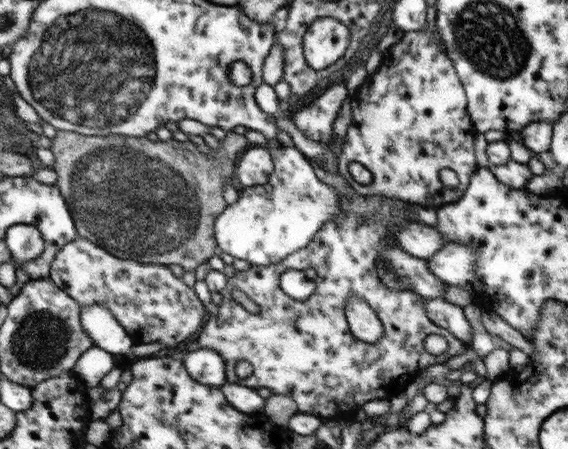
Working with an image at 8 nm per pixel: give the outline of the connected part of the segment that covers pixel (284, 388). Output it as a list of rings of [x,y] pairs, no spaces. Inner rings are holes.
[[[354,192],[351,196],[339,193],[339,207],[343,214],[322,223],[312,241],[300,250],[293,251],[292,257],[267,266],[250,266],[245,271],[236,270],[227,278],[226,285],[219,291],[222,296],[217,305],[216,315],[210,316],[202,327],[198,337],[188,343],[176,359],[182,359],[189,351],[199,347],[212,349],[222,357],[225,363],[227,382],[242,385],[254,390],[266,388],[272,394],[288,396],[296,404],[296,412],[316,416],[320,419],[343,418],[352,421],[352,412],[372,400],[390,400],[394,395],[404,392],[406,386],[419,374],[420,370],[435,363],[444,364],[450,357],[465,353],[465,345],[446,328],[438,327],[425,314],[423,297],[406,288],[389,288],[382,283],[377,274],[375,261],[379,259],[385,247],[395,245],[393,227],[414,222],[412,214],[407,212],[409,204],[404,200],[388,196],[363,196]],[[287,269],[310,273],[315,282],[314,291],[303,300],[288,297],[279,286],[279,275]],[[237,288],[243,291],[258,306],[257,313],[250,313],[236,303],[230,291]],[[355,295],[364,299],[368,307],[376,313],[383,327],[382,335],[374,343],[366,343],[355,337],[346,324],[344,305],[349,297]],[[430,333],[441,335],[447,341],[447,350],[438,356],[428,354],[422,345]],[[246,360],[252,367],[252,373],[239,379],[234,365]]]

